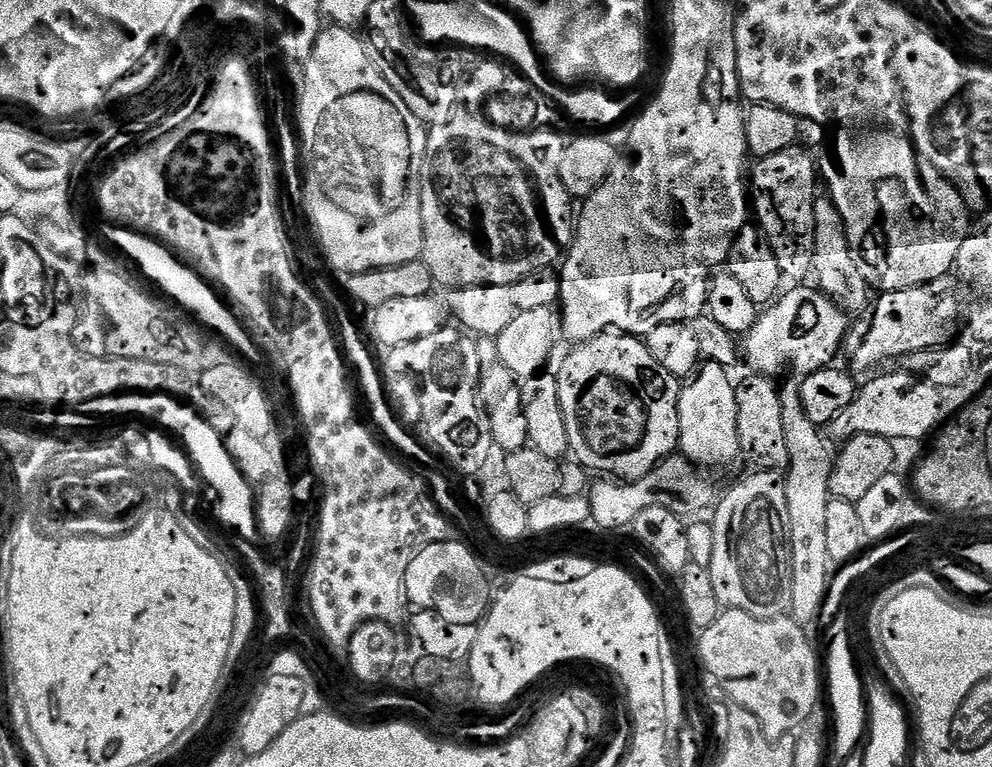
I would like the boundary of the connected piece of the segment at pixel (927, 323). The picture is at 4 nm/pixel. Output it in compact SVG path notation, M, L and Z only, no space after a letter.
M949 274L906 290L880 292L867 315L860 318L865 320L860 320L857 324L855 321L849 327L842 349L843 355L848 355L847 367L856 374L868 371L871 373L876 370L871 368L878 367L883 360L896 362L906 354L943 348L953 343L955 336L952 335L955 334L956 327L959 324L961 327L962 324L960 288L962 289L961 281L955 275Z

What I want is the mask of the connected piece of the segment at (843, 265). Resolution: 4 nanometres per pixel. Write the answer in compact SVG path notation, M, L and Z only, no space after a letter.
M830 198L817 199L814 206L814 250L812 251L812 272L819 291L844 309L849 314L863 313L869 307L870 289L866 278L862 278L862 270L858 270L858 262L854 262L854 254L850 250L848 235L844 229L842 214L834 206Z

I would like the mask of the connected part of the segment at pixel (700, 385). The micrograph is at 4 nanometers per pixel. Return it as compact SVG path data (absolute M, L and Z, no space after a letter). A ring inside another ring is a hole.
M711 362L701 363L694 375L681 387L680 401L678 402L678 430L680 431L679 455L685 456L690 463L705 470L720 468L732 459L740 456L738 442L738 398L736 384L731 380L729 369L721 364Z

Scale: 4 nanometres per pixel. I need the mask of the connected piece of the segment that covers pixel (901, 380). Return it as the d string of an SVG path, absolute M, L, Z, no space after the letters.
M903 370L895 371L888 372L885 376L873 375L873 380L865 388L863 385L857 391L854 402L850 402L850 406L846 406L842 414L832 419L826 432L833 441L836 439L837 442L843 442L852 439L853 436L885 436L893 442L920 440L941 423L941 389Z

